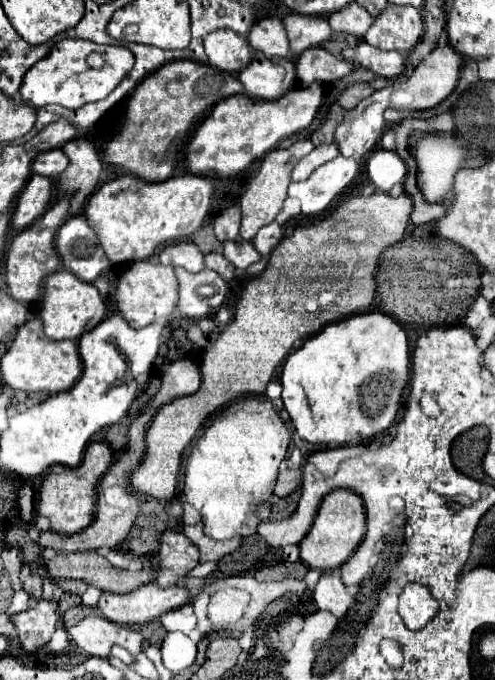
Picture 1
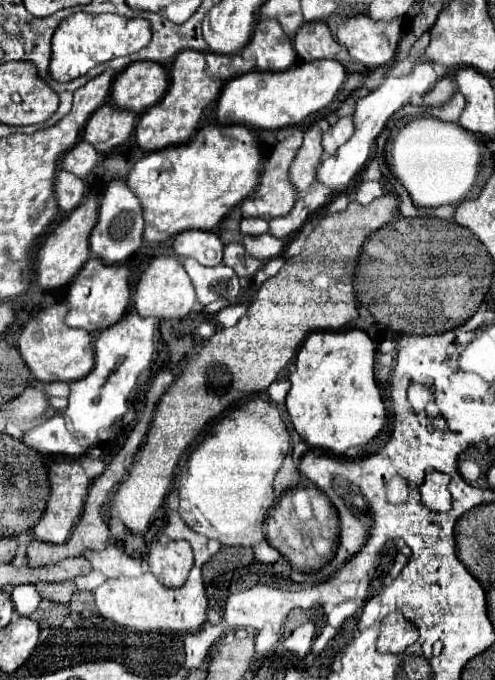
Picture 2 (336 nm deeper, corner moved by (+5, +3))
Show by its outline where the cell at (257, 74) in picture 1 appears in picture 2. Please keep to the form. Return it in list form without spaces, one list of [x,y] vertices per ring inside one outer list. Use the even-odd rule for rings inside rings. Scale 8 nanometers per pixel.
[[[260,20],[252,40],[242,50],[244,58],[254,58],[258,70],[280,72],[288,70],[296,62],[296,50],[290,36],[274,20]]]

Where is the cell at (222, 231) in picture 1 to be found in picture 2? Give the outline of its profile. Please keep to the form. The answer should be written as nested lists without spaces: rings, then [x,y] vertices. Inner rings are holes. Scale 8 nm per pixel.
[[[294,130],[292,136],[288,136],[286,140],[278,142],[262,170],[262,176],[260,176],[260,184],[258,188],[240,204],[242,208],[242,216],[244,218],[262,218],[262,220],[272,220],[272,218],[278,218],[278,216],[284,216],[288,210],[294,208],[294,202],[298,200],[298,194],[290,182],[290,162],[294,162],[296,158],[296,152],[298,148],[302,146],[302,140],[304,140],[304,132],[302,130]]]

